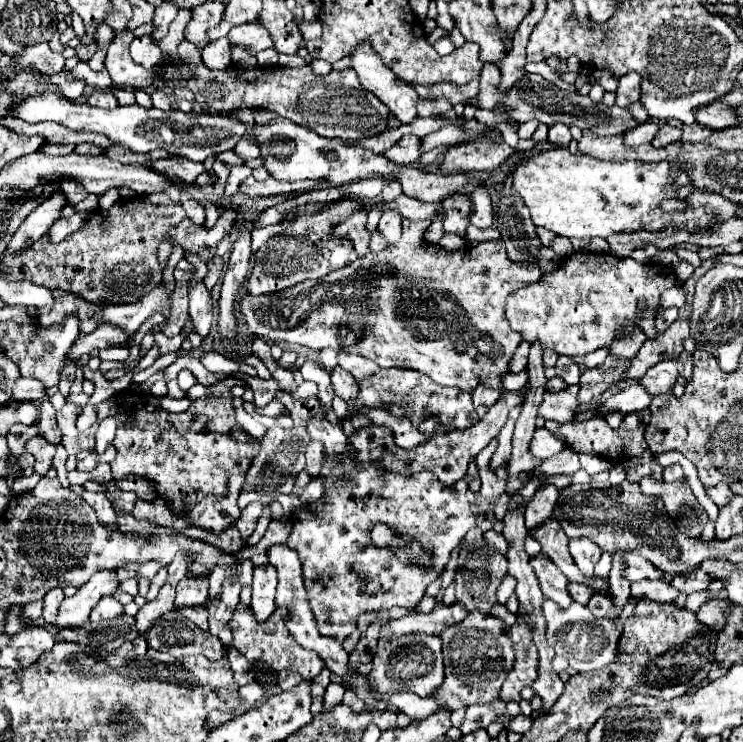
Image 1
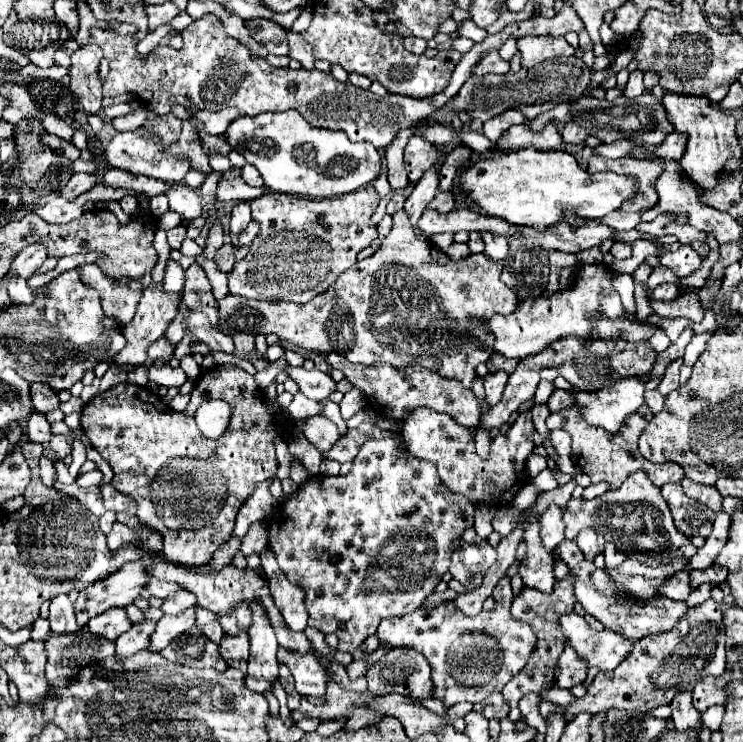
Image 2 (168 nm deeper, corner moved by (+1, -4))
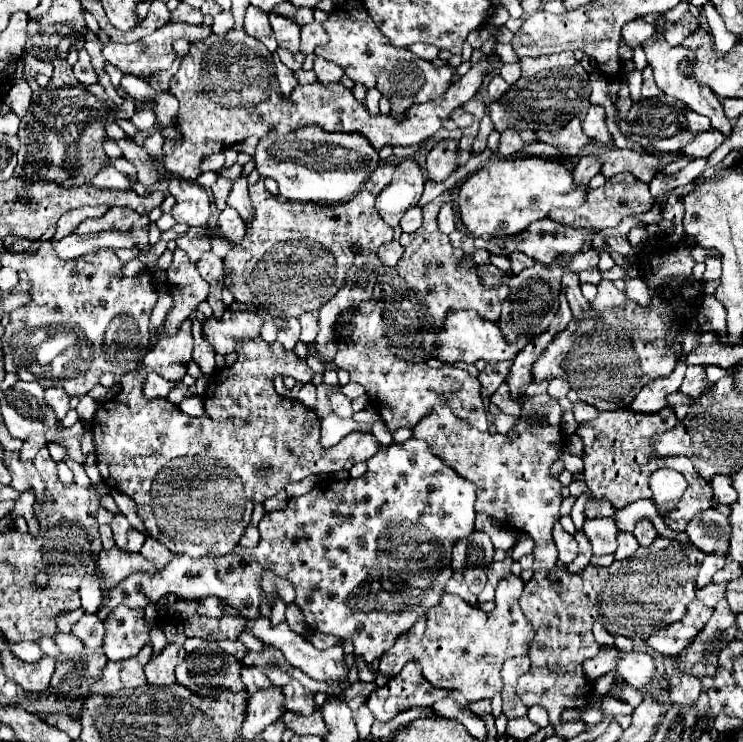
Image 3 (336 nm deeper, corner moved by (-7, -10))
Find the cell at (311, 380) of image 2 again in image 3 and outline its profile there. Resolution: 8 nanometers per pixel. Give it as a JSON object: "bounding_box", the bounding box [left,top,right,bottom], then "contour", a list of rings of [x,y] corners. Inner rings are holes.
{"bounding_box":[328,390,352,418],"contour":[[[342,390],[330,392],[330,394],[328,394],[328,398],[330,398],[330,404],[332,404],[332,410],[334,410],[340,418],[350,418],[350,416],[352,416],[350,400],[342,394]]]}

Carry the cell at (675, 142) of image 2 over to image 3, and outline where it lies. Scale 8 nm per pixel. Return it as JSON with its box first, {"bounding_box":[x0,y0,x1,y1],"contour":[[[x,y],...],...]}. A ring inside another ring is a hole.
{"bounding_box":[678,130,722,158],"contour":[[[708,130],[708,132],[702,132],[698,134],[692,142],[688,142],[678,154],[684,156],[684,158],[708,158],[720,144],[722,144],[722,136],[718,136],[718,132],[714,130]]]}

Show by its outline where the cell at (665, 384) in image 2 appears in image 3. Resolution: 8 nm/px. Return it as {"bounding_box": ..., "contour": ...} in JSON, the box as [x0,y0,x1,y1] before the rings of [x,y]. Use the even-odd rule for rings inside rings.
{"bounding_box":[680,366,710,398],"contour":[[[688,366],[686,370],[686,376],[684,376],[684,382],[680,386],[680,392],[684,396],[690,396],[690,398],[698,398],[702,392],[706,392],[710,386],[708,378],[704,376],[702,372],[702,366]]]}

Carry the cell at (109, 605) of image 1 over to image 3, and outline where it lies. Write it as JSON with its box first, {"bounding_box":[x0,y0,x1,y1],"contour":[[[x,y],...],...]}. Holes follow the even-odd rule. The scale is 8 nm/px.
{"bounding_box":[102,606,150,660],"contour":[[[118,606],[104,620],[104,642],[102,652],[108,660],[122,660],[134,656],[150,638],[148,628],[144,624],[144,610]]]}

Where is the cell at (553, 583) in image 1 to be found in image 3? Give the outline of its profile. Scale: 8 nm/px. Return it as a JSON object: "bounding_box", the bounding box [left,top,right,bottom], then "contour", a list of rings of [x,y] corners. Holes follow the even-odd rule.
{"bounding_box":[414,394,564,572],"contour":[[[544,394],[520,398],[522,416],[508,434],[488,434],[474,430],[466,420],[454,416],[446,404],[432,408],[414,428],[414,438],[428,444],[430,452],[446,466],[458,472],[468,482],[476,484],[478,500],[476,512],[494,520],[508,522],[508,526],[522,528],[534,540],[532,572],[550,572],[556,568],[558,550],[552,542],[552,526],[560,518],[562,484],[550,476],[550,464],[556,460],[564,438],[560,434],[562,408],[558,402]]]}

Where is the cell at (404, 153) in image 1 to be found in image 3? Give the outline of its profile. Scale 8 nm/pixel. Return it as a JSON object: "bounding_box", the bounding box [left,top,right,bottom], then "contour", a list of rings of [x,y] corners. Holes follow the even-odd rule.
{"bounding_box":[426,140,456,182],"contour":[[[440,140],[426,158],[426,174],[434,182],[444,182],[452,170],[456,170],[456,142],[454,140]]]}

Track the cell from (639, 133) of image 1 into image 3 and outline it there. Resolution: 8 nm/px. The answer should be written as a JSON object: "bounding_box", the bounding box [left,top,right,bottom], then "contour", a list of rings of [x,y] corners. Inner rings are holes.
{"bounding_box":[572,156,602,184],"contour":[[[582,156],[578,160],[578,164],[574,166],[572,176],[574,176],[574,180],[578,180],[578,184],[588,184],[588,180],[592,176],[596,176],[600,172],[600,168],[602,168],[602,162],[596,156]]]}

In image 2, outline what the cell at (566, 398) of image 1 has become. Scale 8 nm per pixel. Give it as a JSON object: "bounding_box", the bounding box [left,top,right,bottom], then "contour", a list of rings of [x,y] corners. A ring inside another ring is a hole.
{"bounding_box":[576,378,646,432],"contour":[[[624,378],[594,394],[576,392],[576,406],[584,412],[584,420],[602,426],[608,432],[618,432],[624,418],[644,404],[646,378]]]}

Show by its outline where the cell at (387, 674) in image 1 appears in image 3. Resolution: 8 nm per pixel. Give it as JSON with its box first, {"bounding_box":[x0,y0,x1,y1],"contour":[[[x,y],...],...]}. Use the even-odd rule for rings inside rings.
{"bounding_box":[368,662,446,720],"contour":[[[408,662],[402,672],[376,688],[368,698],[368,708],[376,720],[390,720],[410,706],[430,706],[444,698],[446,690],[434,688],[424,676],[418,662]]]}

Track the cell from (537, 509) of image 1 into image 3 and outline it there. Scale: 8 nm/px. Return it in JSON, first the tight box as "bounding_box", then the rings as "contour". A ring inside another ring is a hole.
{"bounding_box":[554,522,578,564],"contour":[[[560,522],[554,524],[554,542],[558,546],[558,560],[564,564],[570,564],[578,556],[578,544],[572,534],[568,534]]]}

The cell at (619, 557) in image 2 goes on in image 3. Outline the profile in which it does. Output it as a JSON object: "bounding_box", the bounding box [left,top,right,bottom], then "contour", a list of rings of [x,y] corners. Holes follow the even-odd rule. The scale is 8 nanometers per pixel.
{"bounding_box":[614,532,638,560],"contour":[[[620,532],[618,534],[618,548],[614,552],[614,560],[626,560],[638,550],[638,542],[632,536],[632,532]]]}

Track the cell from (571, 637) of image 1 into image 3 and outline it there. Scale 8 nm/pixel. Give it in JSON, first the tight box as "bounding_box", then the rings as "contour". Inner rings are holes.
{"bounding_box":[616,650,656,688],"contour":[[[618,650],[618,660],[616,660],[620,676],[634,688],[644,688],[656,678],[654,670],[654,660],[646,652],[624,652]]]}

